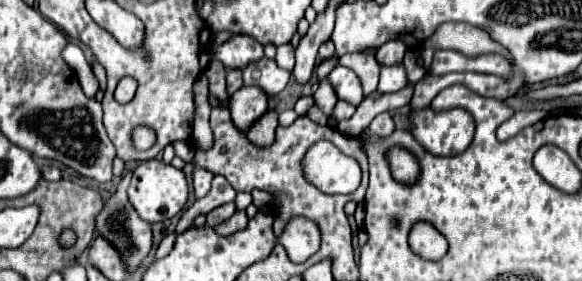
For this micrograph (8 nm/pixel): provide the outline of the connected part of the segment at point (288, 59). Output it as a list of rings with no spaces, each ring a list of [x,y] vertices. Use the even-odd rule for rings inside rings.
[[[291,44],[279,46],[279,48],[277,48],[277,58],[275,58],[275,62],[279,64],[279,68],[291,72],[293,66],[295,66],[295,48],[293,48]]]

